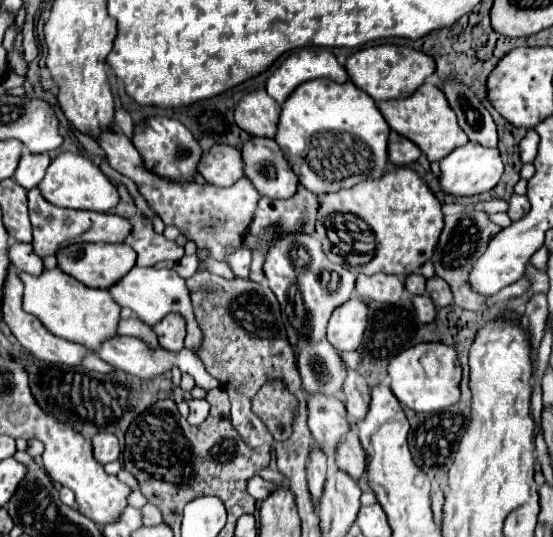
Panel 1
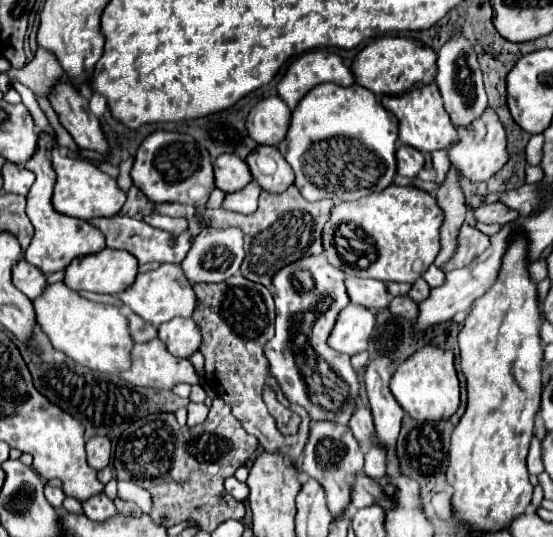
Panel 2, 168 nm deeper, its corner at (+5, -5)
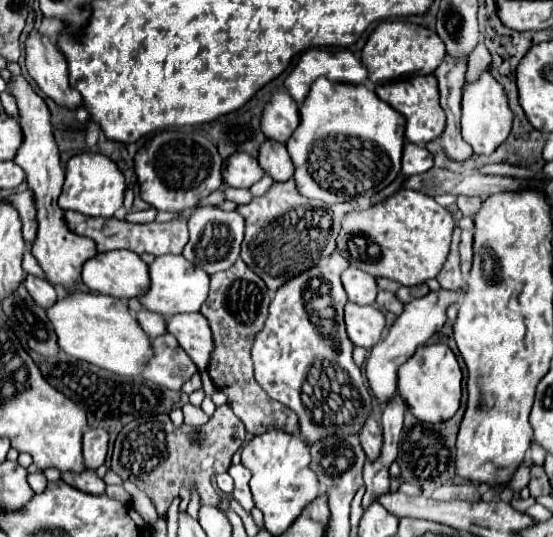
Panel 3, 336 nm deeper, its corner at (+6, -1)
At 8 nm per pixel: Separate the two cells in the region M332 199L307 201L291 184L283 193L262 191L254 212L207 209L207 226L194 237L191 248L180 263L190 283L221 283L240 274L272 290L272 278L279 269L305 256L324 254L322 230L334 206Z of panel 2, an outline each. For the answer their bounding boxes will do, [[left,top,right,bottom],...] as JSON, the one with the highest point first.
[[204,184,334,290],[180,225,244,284]]

